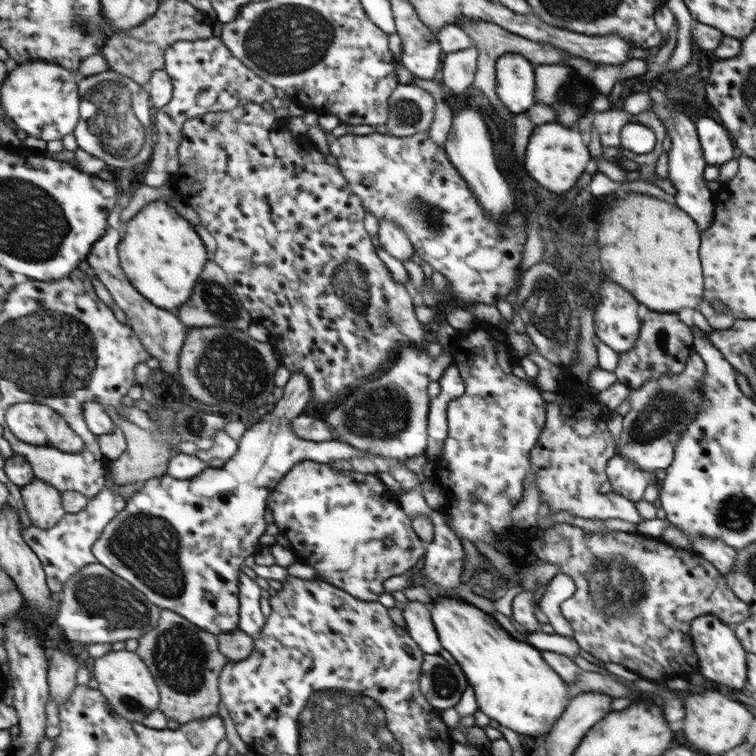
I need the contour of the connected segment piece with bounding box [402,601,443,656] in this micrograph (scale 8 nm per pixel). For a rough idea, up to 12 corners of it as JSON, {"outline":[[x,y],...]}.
{"outline":[[408,601],[403,610],[406,632],[425,656],[443,646],[430,607]]}

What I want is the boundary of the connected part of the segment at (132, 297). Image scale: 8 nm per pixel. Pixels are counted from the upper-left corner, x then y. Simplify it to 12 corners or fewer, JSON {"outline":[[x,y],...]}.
{"outline":[[122,234],[95,245],[89,264],[128,314],[153,363],[180,374],[188,326],[150,302],[122,268]]}

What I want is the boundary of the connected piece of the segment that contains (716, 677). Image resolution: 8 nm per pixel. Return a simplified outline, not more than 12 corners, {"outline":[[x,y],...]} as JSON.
{"outline":[[713,614],[692,624],[701,675],[740,690],[746,651]]}

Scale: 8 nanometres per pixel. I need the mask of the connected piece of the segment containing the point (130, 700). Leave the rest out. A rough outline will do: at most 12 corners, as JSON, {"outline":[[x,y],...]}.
{"outline":[[136,652],[95,660],[99,688],[118,714],[143,723],[163,696]]}

